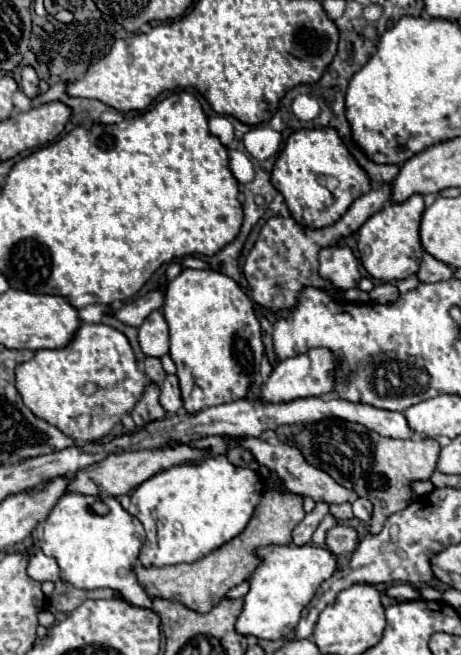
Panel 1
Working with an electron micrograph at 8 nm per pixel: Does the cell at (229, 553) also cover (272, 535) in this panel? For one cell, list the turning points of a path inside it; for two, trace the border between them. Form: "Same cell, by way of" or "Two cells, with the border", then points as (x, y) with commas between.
Same cell, by way of (251, 539)

